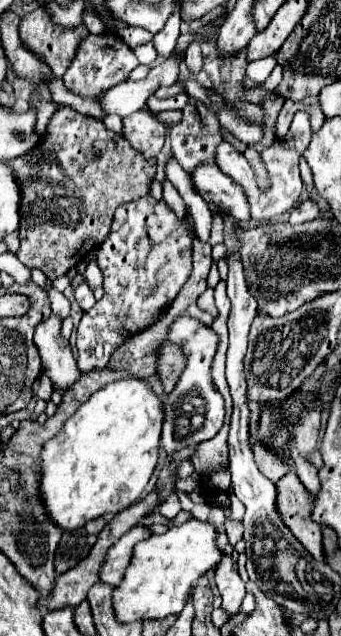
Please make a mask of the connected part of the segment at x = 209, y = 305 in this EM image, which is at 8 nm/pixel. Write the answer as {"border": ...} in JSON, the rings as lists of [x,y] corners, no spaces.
{"border":[[[205,289],[205,291],[203,291],[203,295],[199,295],[199,299],[197,299],[197,305],[199,305],[201,309],[205,309],[207,313],[210,313],[211,315],[217,315],[215,299],[213,299],[213,289]]]}

